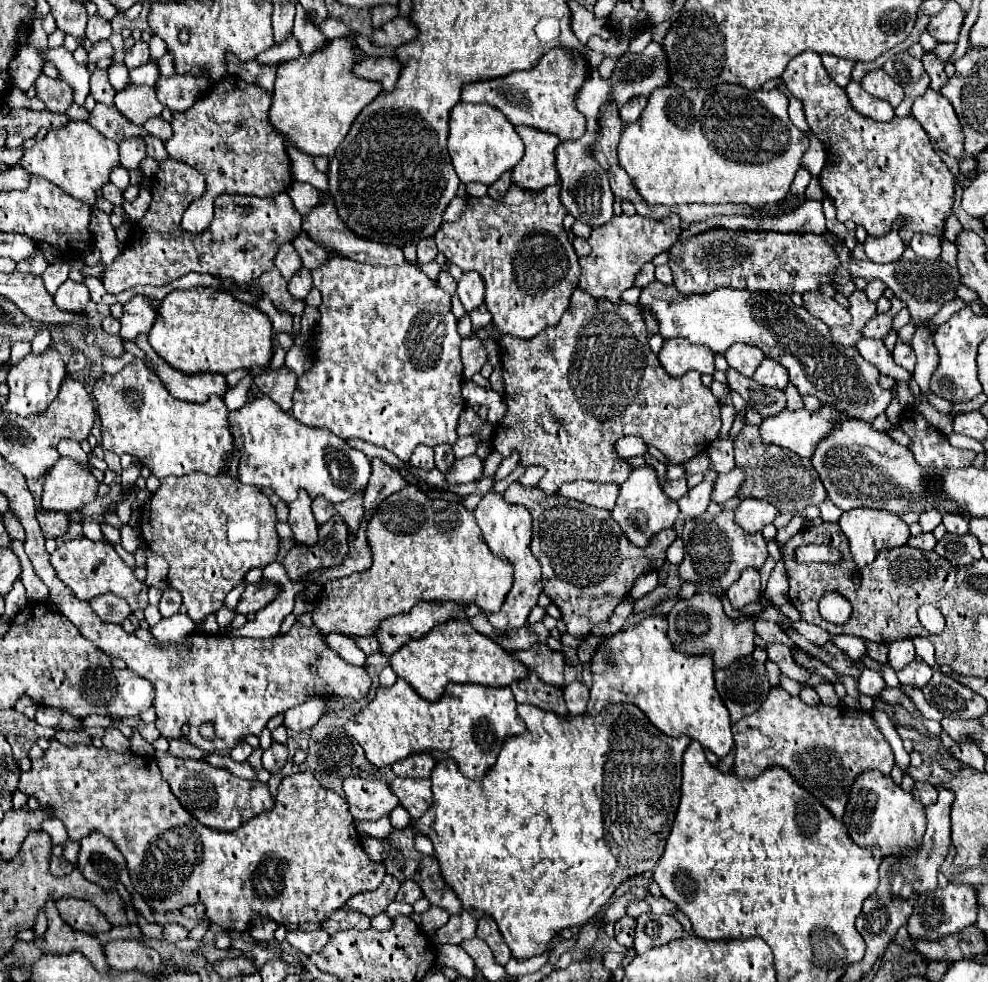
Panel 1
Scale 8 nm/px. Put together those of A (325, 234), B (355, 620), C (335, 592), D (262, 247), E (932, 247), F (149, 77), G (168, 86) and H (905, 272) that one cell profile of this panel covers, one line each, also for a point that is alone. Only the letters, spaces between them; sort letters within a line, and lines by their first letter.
A
B C
D
E
F
G
H

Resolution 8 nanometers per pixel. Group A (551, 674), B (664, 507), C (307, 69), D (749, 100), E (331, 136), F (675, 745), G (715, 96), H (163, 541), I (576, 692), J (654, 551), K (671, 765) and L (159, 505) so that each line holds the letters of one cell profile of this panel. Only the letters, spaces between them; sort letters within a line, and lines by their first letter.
A
B
C E
D G
F K
H L
I
J

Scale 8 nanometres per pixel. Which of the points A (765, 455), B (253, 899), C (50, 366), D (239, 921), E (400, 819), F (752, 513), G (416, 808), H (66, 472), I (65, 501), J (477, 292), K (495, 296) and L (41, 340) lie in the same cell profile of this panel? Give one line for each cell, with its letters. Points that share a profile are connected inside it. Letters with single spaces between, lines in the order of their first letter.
A
B D
C
E
F
G
H I
J
K
L

